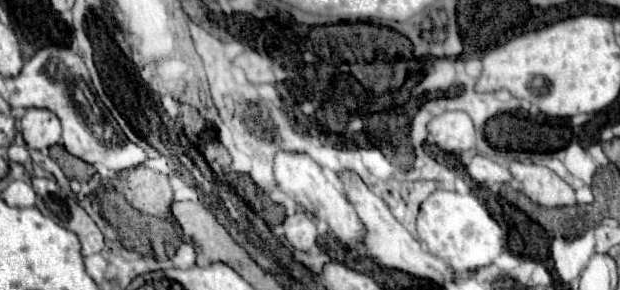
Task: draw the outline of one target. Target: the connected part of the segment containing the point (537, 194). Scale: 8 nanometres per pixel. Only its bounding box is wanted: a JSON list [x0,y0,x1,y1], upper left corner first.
[510,162,576,208]

